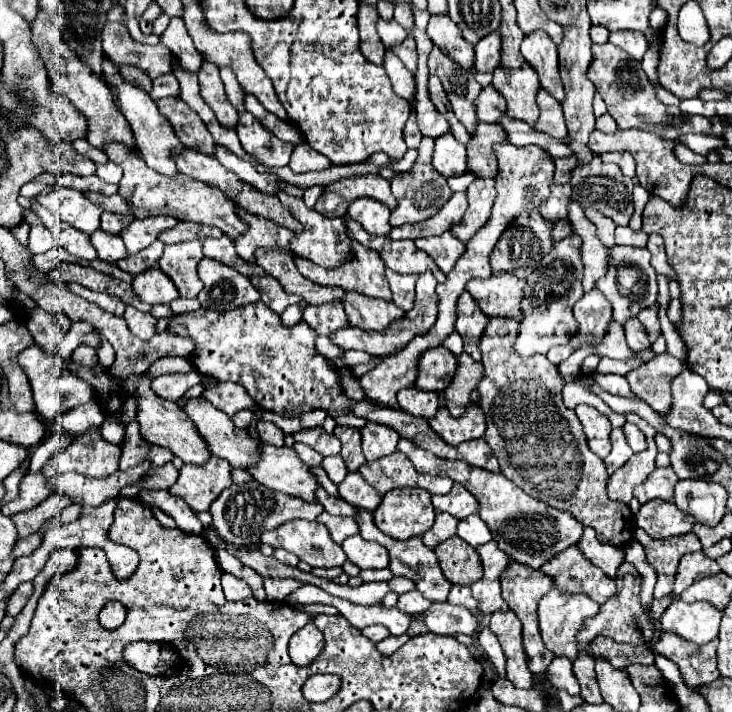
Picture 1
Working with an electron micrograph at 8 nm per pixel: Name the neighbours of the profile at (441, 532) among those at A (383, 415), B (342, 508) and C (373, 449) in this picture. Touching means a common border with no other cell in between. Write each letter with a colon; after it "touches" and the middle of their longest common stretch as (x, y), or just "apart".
A: apart
B: apart
C: apart

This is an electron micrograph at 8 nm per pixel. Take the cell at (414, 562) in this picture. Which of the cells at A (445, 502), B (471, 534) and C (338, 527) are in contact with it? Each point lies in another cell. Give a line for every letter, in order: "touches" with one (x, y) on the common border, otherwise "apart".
A: apart
B: apart
C: touches (358, 526)

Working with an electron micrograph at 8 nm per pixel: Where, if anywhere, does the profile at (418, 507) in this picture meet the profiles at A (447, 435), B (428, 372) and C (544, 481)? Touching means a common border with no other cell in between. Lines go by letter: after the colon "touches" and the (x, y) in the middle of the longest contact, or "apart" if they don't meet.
A: apart
B: apart
C: apart

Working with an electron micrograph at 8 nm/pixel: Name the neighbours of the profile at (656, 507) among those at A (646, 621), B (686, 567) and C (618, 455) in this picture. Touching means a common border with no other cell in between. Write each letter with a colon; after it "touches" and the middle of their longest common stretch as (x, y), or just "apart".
A: apart
B: apart
C: apart

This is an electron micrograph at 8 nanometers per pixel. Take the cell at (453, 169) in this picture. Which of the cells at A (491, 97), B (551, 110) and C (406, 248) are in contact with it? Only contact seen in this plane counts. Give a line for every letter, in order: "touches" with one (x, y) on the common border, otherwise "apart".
A: apart
B: apart
C: apart

